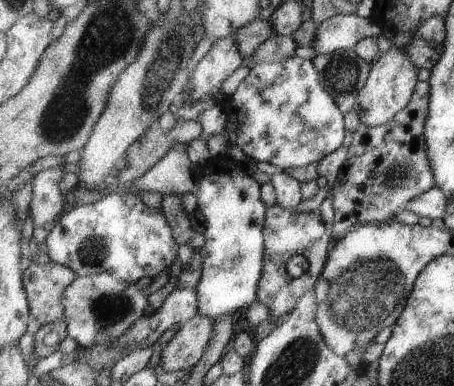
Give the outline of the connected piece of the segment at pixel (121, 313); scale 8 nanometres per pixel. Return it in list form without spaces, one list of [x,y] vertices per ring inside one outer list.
[[[111,272],[77,277],[76,282],[68,286],[63,300],[69,337],[82,349],[108,344],[122,337],[146,314],[149,303],[148,296],[142,294],[143,286],[124,282]]]

